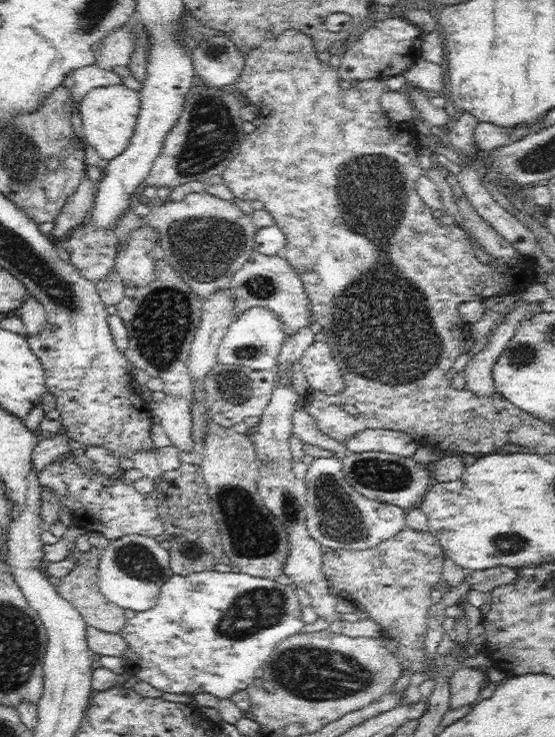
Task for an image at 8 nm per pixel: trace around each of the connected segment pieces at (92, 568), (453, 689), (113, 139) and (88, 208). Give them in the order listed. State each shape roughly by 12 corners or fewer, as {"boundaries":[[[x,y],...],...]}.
{"boundaries":[[[92,547],[56,590],[87,626],[118,633],[124,608],[100,591],[102,550]],[[460,666],[449,678],[449,708],[476,702],[487,684],[479,668]],[[123,84],[80,100],[82,128],[103,164],[122,154],[141,106]],[[86,178],[55,218],[49,235],[64,236],[90,217],[97,184]]]}

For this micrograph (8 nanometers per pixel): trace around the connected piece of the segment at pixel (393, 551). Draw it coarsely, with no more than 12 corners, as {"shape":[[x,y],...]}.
{"shape":[[405,527],[370,549],[330,550],[322,571],[426,670],[430,594],[444,550]]}

